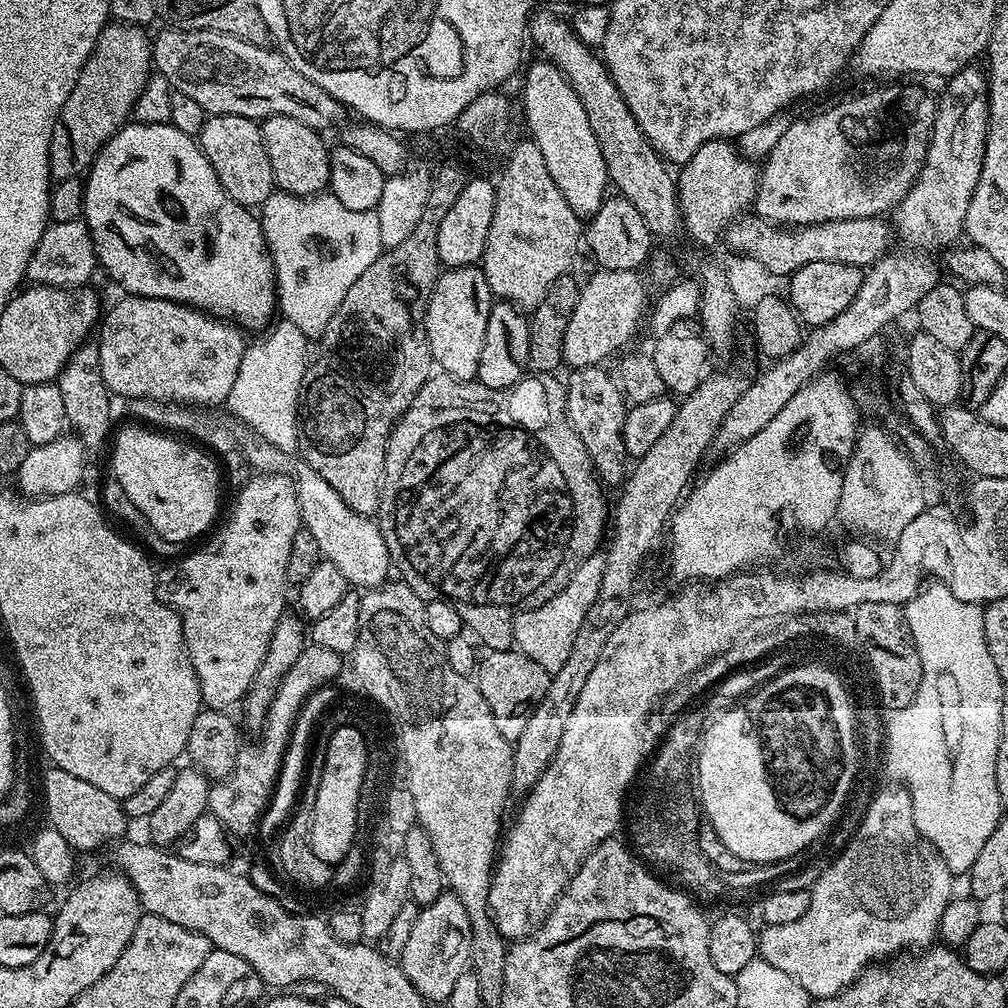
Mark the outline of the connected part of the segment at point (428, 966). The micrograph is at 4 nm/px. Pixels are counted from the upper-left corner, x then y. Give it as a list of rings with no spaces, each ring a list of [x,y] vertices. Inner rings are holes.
[[[445,894],[417,911],[416,921],[410,929],[410,939],[406,941],[406,950],[402,950],[398,963],[422,998],[446,1002],[458,978],[469,971],[471,958],[472,927],[466,906],[462,906],[458,897]]]

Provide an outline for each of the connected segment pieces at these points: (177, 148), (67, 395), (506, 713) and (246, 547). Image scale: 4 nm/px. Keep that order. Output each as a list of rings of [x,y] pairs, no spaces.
[[[129,122],[123,128],[118,129],[111,138],[106,141],[100,151],[96,154],[96,160],[86,173],[84,185],[84,207],[82,219],[92,231],[92,241],[96,258],[101,269],[108,271],[112,280],[117,280],[125,289],[125,293],[133,296],[145,296],[146,298],[162,298],[173,300],[179,304],[188,304],[192,308],[199,308],[207,312],[209,316],[215,316],[225,322],[235,321],[241,329],[260,328],[264,330],[269,327],[274,313],[278,308],[276,298],[276,272],[272,269],[272,256],[268,252],[268,244],[264,240],[264,231],[260,225],[257,213],[234,202],[230,194],[218,182],[218,174],[214,174],[214,166],[204,157],[199,143],[193,137],[182,134],[170,123],[166,124],[137,124]]]
[[[85,342],[77,348],[60,372],[58,383],[62,390],[62,399],[66,401],[66,414],[71,431],[79,436],[85,449],[100,448],[109,443],[112,428],[113,397],[104,385],[102,366],[100,365],[100,345],[96,342]]]
[[[519,650],[507,652],[489,651],[488,657],[478,664],[478,683],[482,698],[486,698],[486,706],[490,706],[490,714],[494,718],[494,726],[498,726],[498,734],[510,742],[515,742],[518,734],[530,722],[530,714],[542,702],[548,689],[550,673],[542,670],[538,662],[526,658]]]
[[[265,472],[263,474],[252,474],[252,477],[240,488],[240,493],[236,496],[236,505],[232,508],[232,513],[228,516],[228,521],[224,524],[224,529],[216,536],[216,541],[209,548],[204,548],[201,552],[192,552],[189,556],[181,555],[175,562],[169,566],[165,572],[159,573],[156,582],[156,596],[163,604],[169,605],[180,613],[182,630],[184,631],[184,645],[188,651],[188,657],[194,668],[194,674],[200,687],[201,701],[209,708],[218,708],[221,710],[231,709],[231,704],[239,705],[248,694],[248,689],[252,687],[254,678],[262,666],[262,662],[268,653],[270,638],[278,626],[281,616],[285,615],[284,608],[284,588],[286,589],[286,562],[290,562],[290,546],[294,546],[294,534],[302,530],[300,523],[300,506],[298,504],[298,494],[296,493],[296,482],[291,475],[283,472]]]

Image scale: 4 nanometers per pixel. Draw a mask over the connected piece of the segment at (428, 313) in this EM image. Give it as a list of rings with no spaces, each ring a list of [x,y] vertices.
[[[479,267],[450,268],[441,271],[438,282],[432,291],[428,308],[424,311],[424,325],[426,338],[430,342],[432,359],[435,367],[440,368],[445,377],[457,382],[472,382],[478,374],[478,358],[482,358],[482,342],[486,342],[486,322],[490,318],[490,310],[494,297],[490,286],[486,282],[483,271]]]

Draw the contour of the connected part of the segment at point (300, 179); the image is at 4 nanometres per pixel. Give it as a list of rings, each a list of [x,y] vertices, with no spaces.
[[[271,116],[260,124],[262,142],[266,146],[266,158],[270,158],[272,173],[276,179],[276,188],[282,192],[289,192],[295,196],[319,196],[328,188],[330,178],[330,158],[328,157],[329,145],[324,145],[324,140],[319,131],[306,127],[302,122],[285,116]]]

